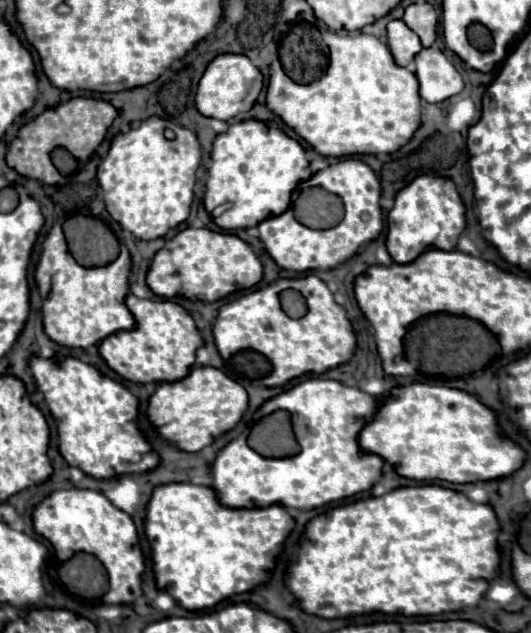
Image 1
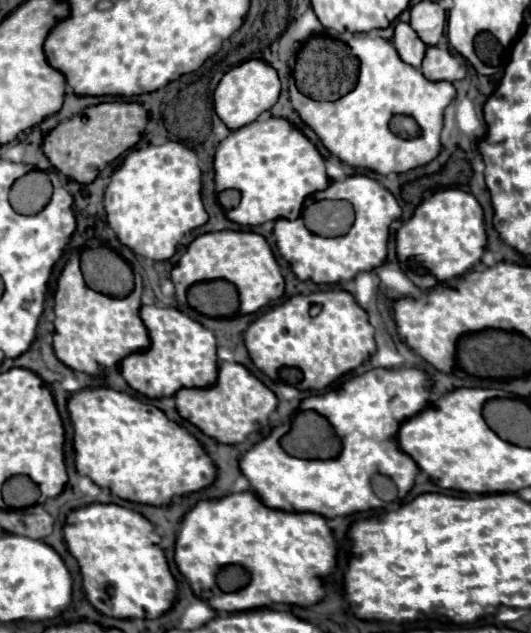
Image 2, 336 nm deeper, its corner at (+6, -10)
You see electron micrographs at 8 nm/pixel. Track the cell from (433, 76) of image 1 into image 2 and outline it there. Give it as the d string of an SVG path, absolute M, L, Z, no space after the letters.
M430 46L426 50L426 58L420 70L428 80L434 82L436 80L456 82L466 76L466 66L462 66L460 60L454 54L450 54L448 48L440 48L440 46Z

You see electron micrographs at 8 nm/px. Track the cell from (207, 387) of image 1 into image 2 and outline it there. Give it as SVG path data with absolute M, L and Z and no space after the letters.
M220 362L216 386L208 388L182 388L176 394L176 408L182 418L198 426L204 434L222 444L240 444L248 434L268 424L270 414L276 410L276 394L262 384L246 366L236 362Z

